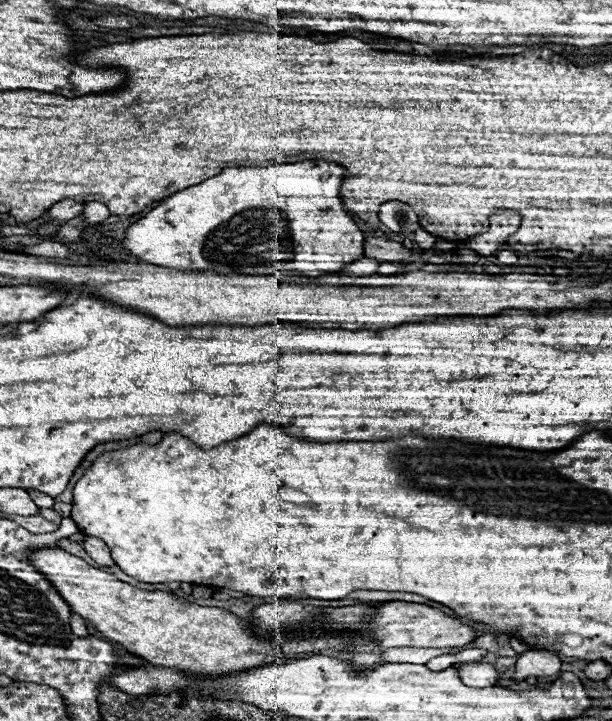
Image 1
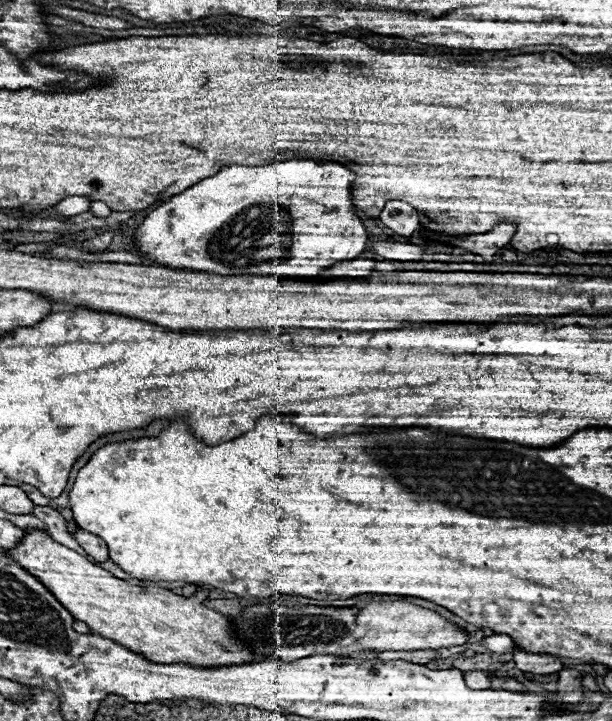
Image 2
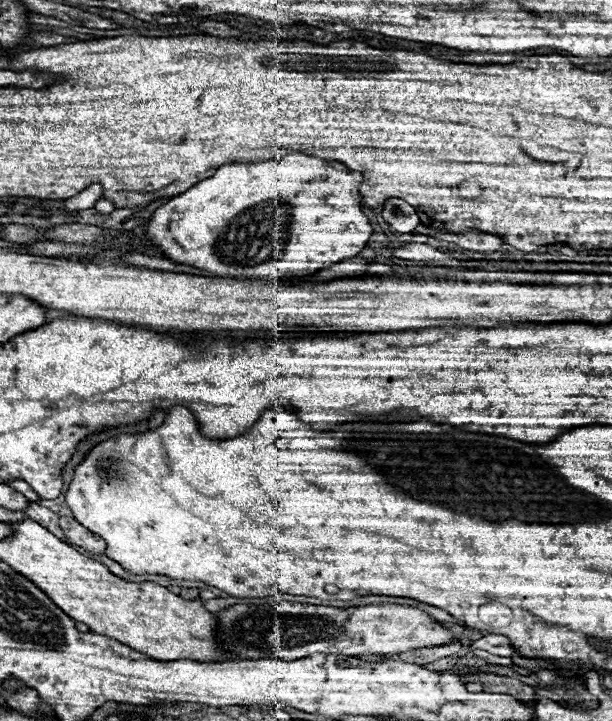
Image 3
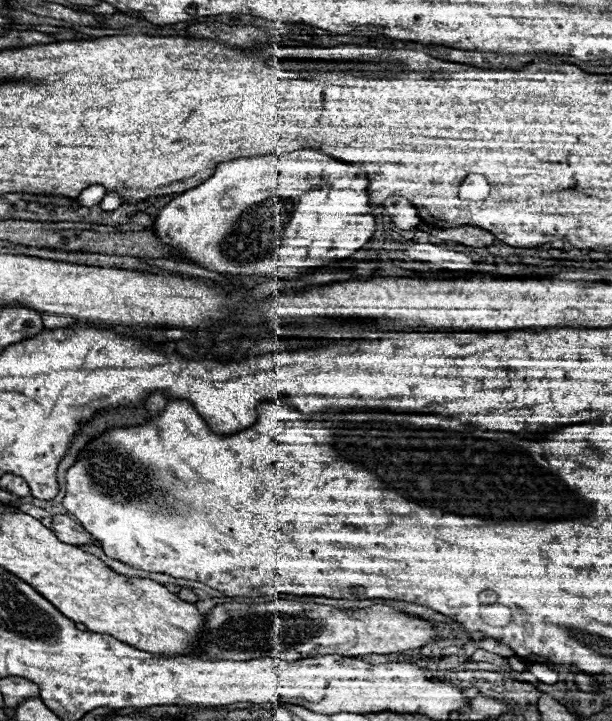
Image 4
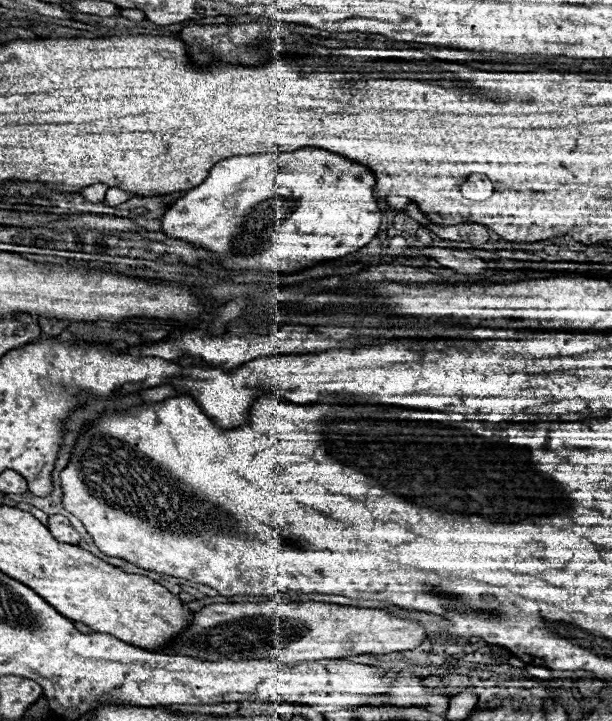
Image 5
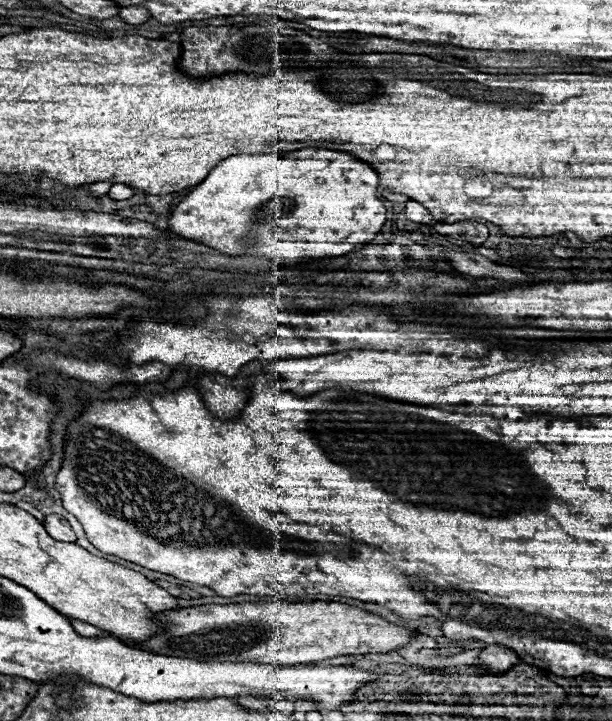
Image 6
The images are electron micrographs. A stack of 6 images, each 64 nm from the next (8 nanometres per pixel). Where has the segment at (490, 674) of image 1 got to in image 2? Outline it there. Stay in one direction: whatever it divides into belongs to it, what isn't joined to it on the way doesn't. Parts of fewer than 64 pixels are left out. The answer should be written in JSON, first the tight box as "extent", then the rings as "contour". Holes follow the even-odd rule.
{"extent":[464,670,490,688],"contour":[[[472,670],[464,672],[464,680],[468,688],[488,688],[490,686],[490,672],[488,670]]]}

